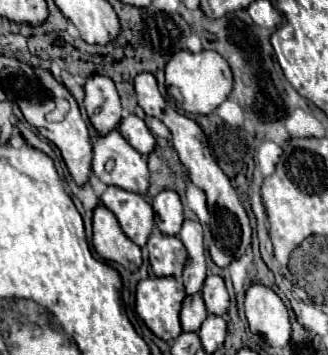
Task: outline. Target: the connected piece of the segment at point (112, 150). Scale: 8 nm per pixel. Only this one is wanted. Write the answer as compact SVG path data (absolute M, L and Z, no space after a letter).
M113 130L93 144L93 174L109 184L123 190L145 194L149 188L147 160L127 144L127 140Z

